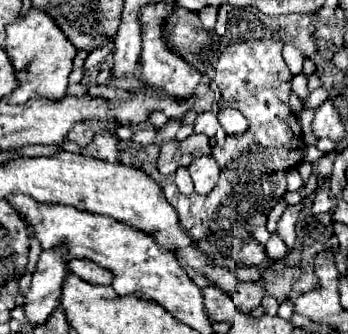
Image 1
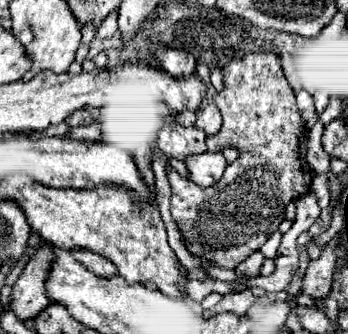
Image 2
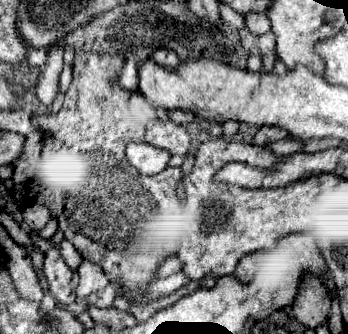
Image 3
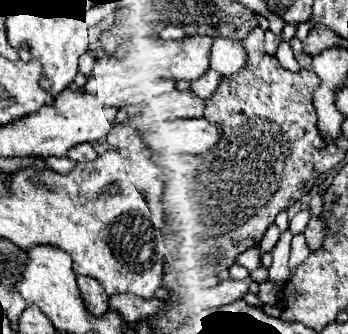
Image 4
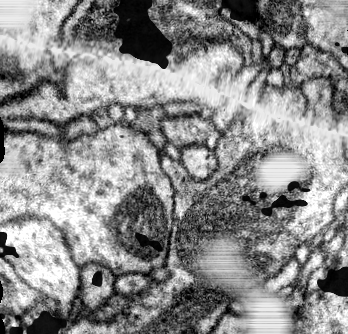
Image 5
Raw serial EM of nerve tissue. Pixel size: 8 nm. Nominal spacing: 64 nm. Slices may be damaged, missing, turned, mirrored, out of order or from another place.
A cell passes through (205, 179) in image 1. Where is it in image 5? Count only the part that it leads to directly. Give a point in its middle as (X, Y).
(201, 162)

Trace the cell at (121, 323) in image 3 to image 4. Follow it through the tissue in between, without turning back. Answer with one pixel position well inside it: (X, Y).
(216, 297)

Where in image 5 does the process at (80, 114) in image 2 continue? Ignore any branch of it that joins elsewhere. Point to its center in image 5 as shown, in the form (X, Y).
(84, 125)

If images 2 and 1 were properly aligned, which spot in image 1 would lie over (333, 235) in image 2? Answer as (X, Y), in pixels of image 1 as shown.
(335, 212)

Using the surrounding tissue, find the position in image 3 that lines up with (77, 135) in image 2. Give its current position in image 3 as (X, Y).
(267, 147)

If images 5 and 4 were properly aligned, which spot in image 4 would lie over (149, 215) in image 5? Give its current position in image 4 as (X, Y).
(138, 230)

